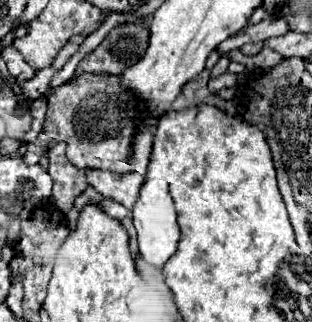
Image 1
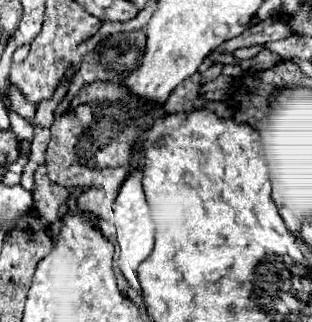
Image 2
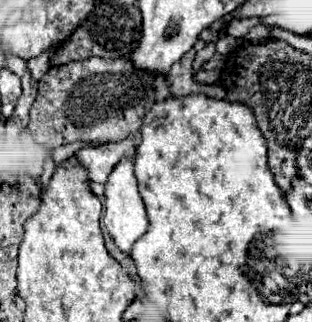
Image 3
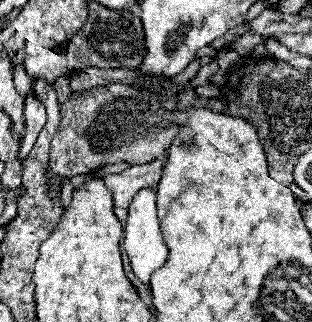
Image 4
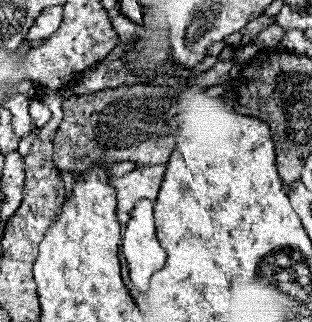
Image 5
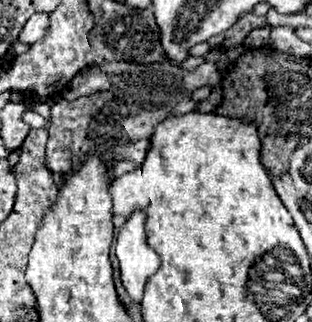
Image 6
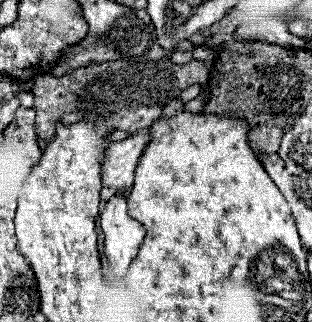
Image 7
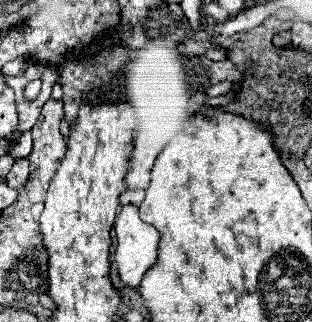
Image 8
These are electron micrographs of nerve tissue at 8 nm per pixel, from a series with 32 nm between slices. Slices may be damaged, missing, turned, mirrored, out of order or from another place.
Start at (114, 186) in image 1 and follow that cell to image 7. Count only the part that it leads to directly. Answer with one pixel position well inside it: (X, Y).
(120, 162)

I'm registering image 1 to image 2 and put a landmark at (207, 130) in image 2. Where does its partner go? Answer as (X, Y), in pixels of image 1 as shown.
(213, 130)

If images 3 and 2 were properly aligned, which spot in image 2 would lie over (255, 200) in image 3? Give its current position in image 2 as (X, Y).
(259, 229)

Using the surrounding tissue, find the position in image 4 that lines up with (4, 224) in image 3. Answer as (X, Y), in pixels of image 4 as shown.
(22, 248)

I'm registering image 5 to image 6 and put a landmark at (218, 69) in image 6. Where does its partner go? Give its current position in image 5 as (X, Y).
(230, 70)

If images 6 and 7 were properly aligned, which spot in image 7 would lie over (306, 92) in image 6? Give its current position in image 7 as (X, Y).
(297, 81)

